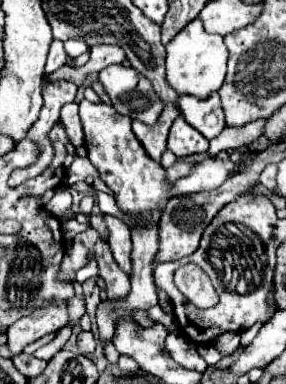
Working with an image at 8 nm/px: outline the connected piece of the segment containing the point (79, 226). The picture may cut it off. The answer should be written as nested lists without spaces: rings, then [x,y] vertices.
[[[76,219],[62,223],[62,229],[64,229],[64,237],[66,237],[66,239],[70,239],[70,237],[82,233],[82,231],[86,231],[88,227],[90,227],[90,223],[78,223]]]

